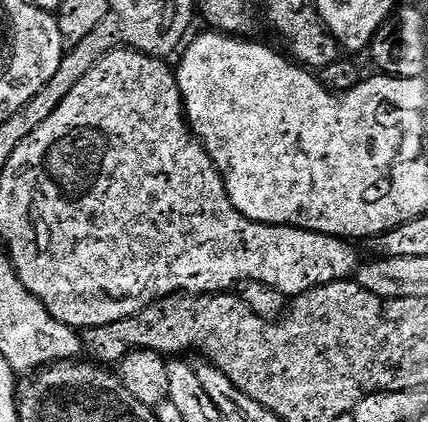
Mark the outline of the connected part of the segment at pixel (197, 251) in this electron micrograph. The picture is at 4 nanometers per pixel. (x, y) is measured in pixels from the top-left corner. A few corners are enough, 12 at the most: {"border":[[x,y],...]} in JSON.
{"border":[[117,47],[36,133],[96,221],[104,322],[347,281],[343,237],[232,206],[173,66]]}

